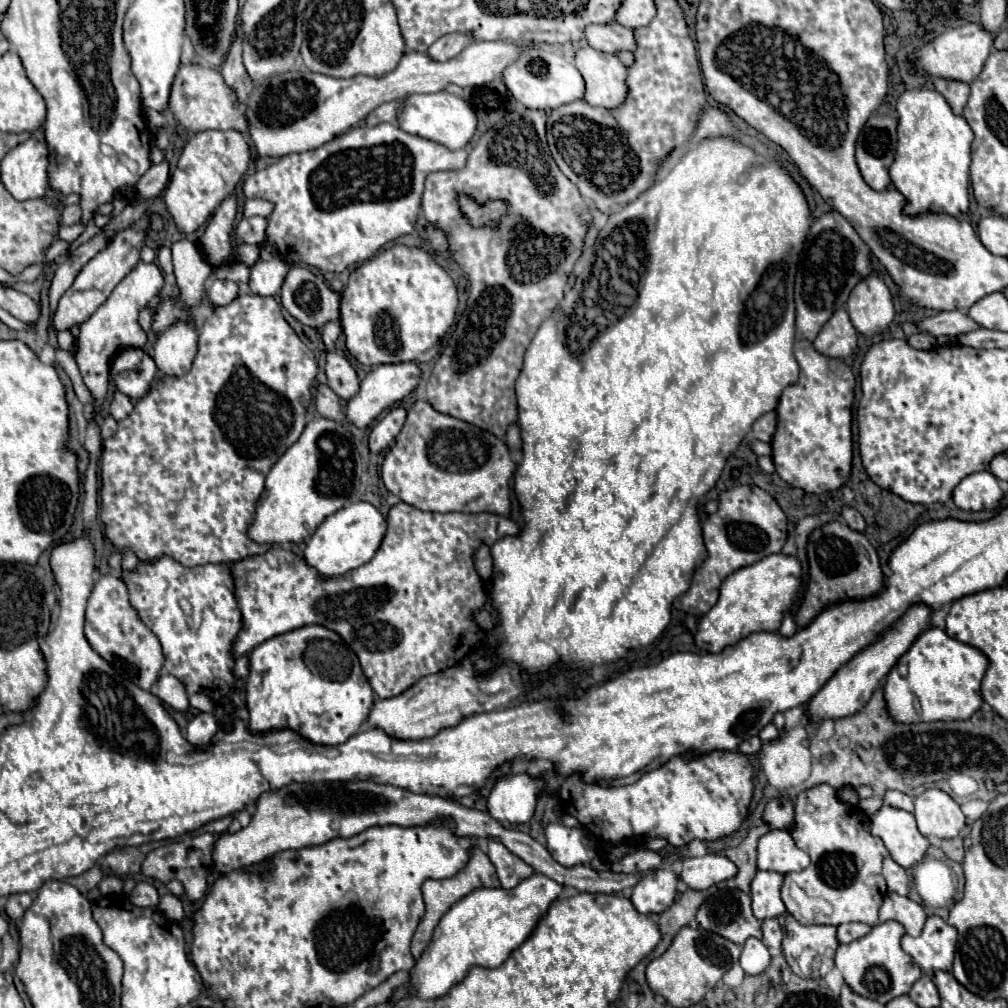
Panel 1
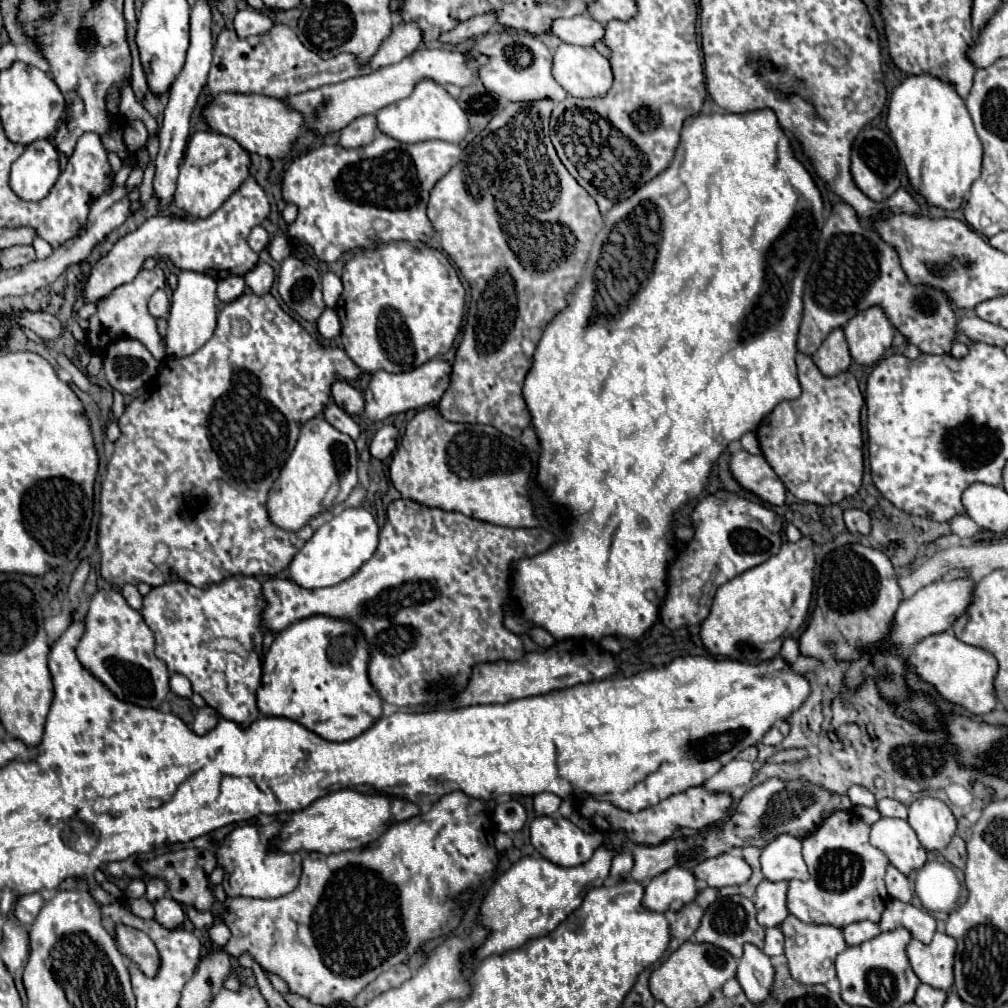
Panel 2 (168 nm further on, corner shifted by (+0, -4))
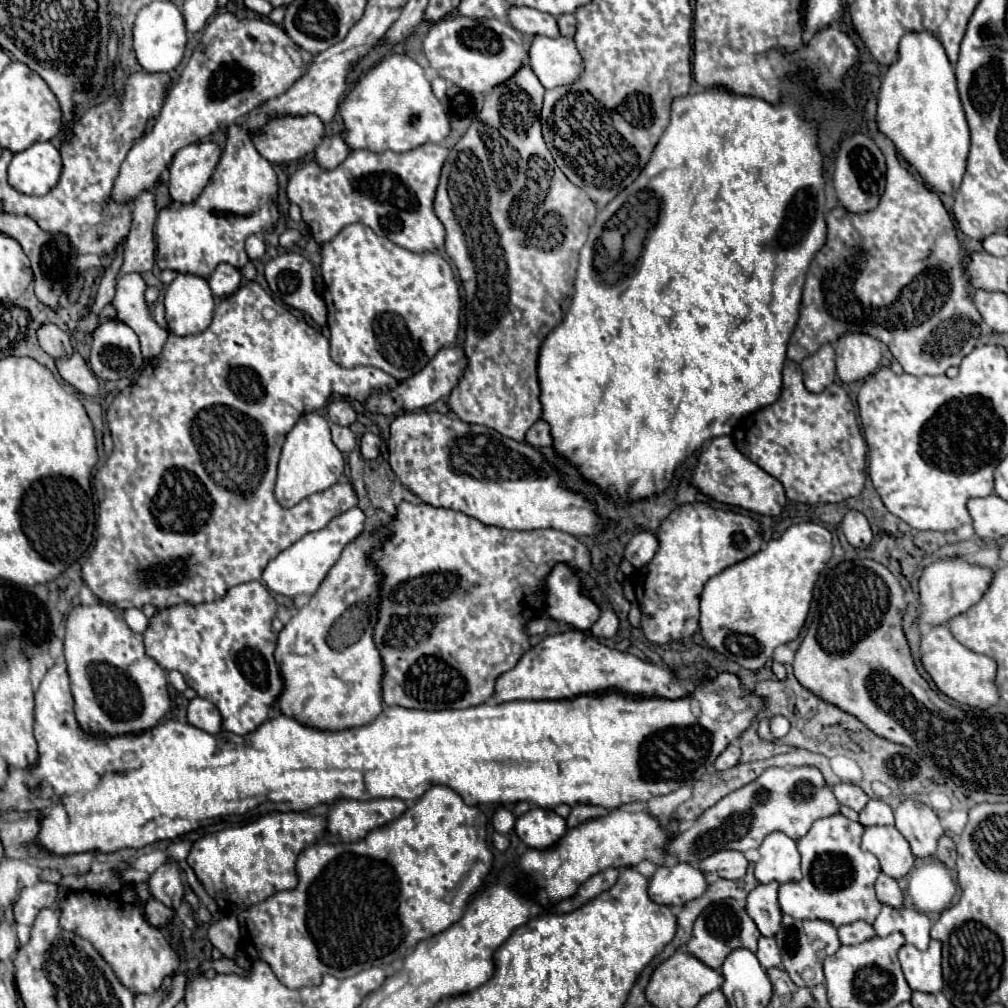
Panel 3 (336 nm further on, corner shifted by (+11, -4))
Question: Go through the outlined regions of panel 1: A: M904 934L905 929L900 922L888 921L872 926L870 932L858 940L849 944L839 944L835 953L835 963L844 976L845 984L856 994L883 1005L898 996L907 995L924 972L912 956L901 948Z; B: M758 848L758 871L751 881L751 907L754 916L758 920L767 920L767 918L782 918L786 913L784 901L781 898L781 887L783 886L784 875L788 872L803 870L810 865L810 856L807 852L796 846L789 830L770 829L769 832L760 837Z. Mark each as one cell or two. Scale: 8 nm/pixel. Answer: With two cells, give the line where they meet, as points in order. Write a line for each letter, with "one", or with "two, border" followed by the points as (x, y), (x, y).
A: one
B: two, border (758, 869), (779, 871), (783, 875)

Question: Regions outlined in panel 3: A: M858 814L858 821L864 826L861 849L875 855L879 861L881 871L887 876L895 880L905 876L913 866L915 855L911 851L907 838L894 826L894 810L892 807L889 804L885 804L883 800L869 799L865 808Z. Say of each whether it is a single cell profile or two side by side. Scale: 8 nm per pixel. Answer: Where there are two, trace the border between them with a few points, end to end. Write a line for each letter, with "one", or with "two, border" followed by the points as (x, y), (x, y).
A: two, border (893, 825), (878, 825), (864, 826)

